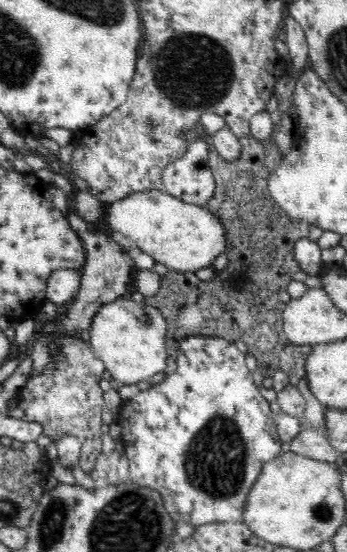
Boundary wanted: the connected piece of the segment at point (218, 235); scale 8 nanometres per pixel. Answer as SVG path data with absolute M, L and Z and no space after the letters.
M163 190L133 192L104 206L112 232L133 240L143 252L171 271L197 272L221 260L228 251L226 230L208 208L189 204Z

